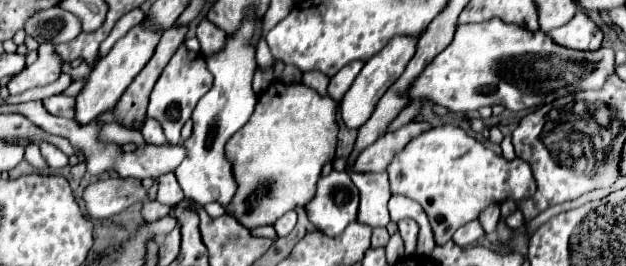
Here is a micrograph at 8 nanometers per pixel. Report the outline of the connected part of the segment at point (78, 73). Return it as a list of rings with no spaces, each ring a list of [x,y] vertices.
[[[83,61],[77,69],[71,68],[69,63],[63,62],[62,64],[62,72],[70,74],[75,81],[83,81],[83,79],[89,75],[89,71],[91,71],[91,67],[89,67],[87,61]]]

